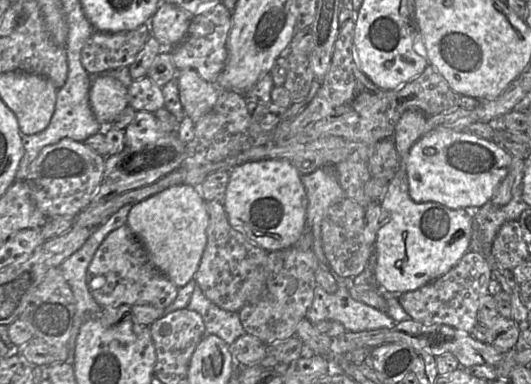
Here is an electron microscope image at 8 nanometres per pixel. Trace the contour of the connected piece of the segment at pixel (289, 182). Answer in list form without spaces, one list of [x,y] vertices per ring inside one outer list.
[[[285,159],[251,161],[232,168],[222,203],[230,225],[268,252],[294,246],[305,228],[307,197],[302,175]]]

